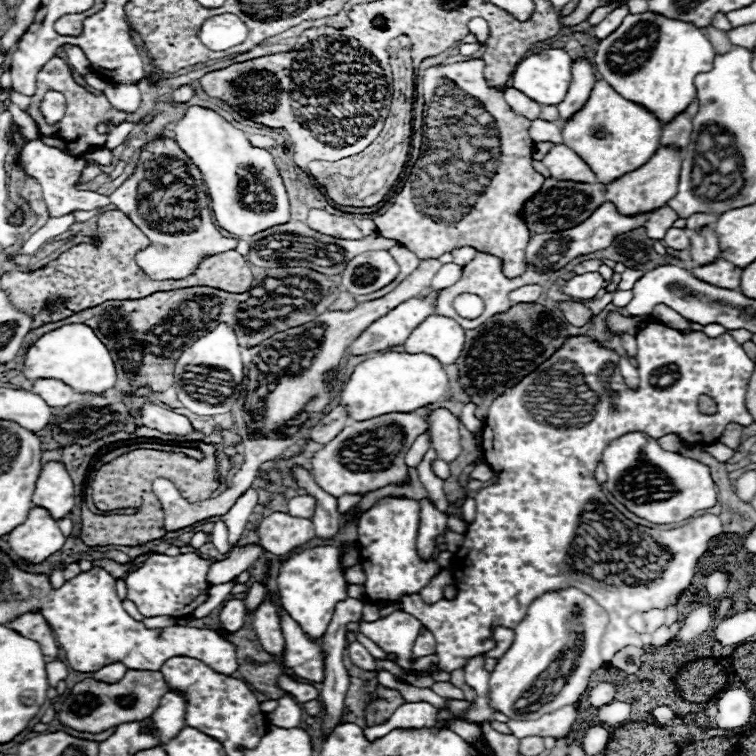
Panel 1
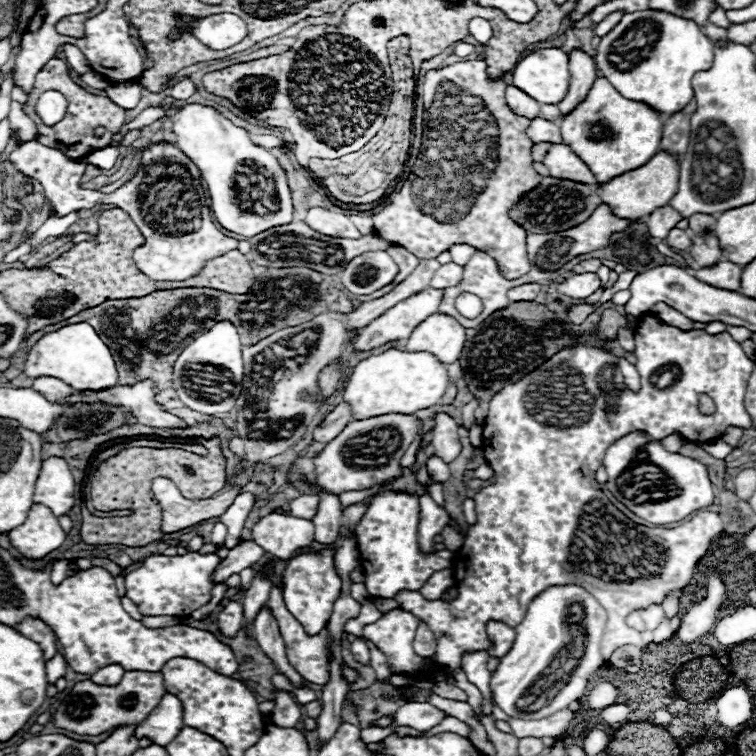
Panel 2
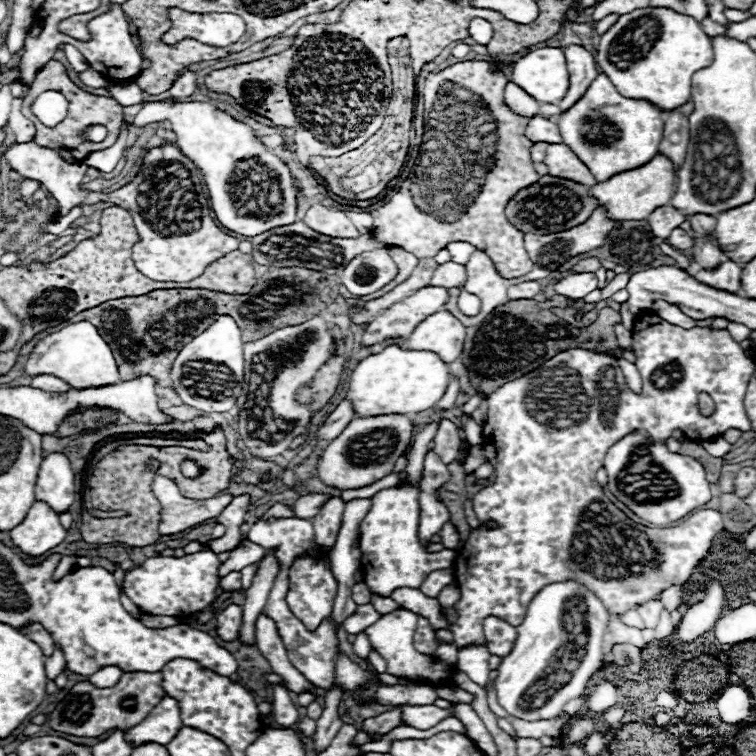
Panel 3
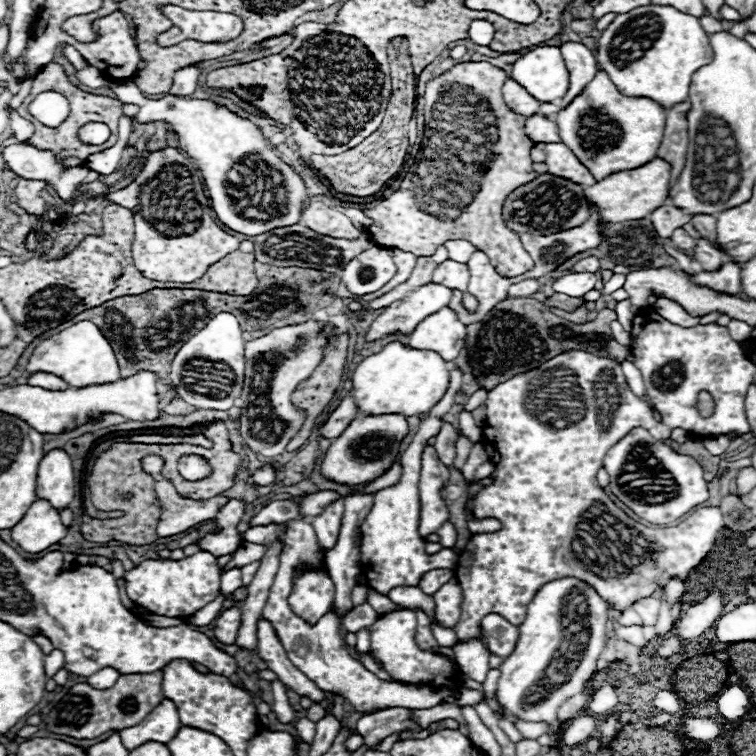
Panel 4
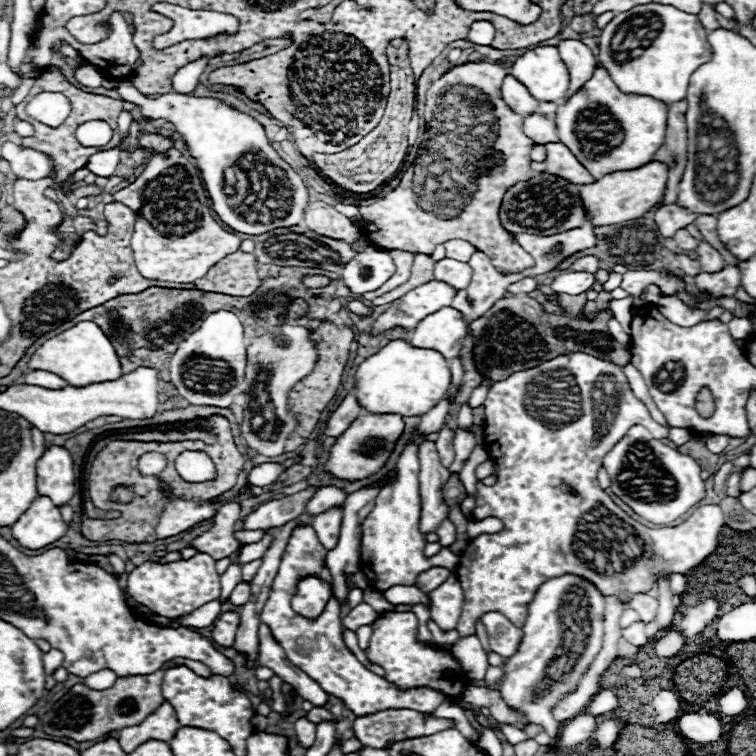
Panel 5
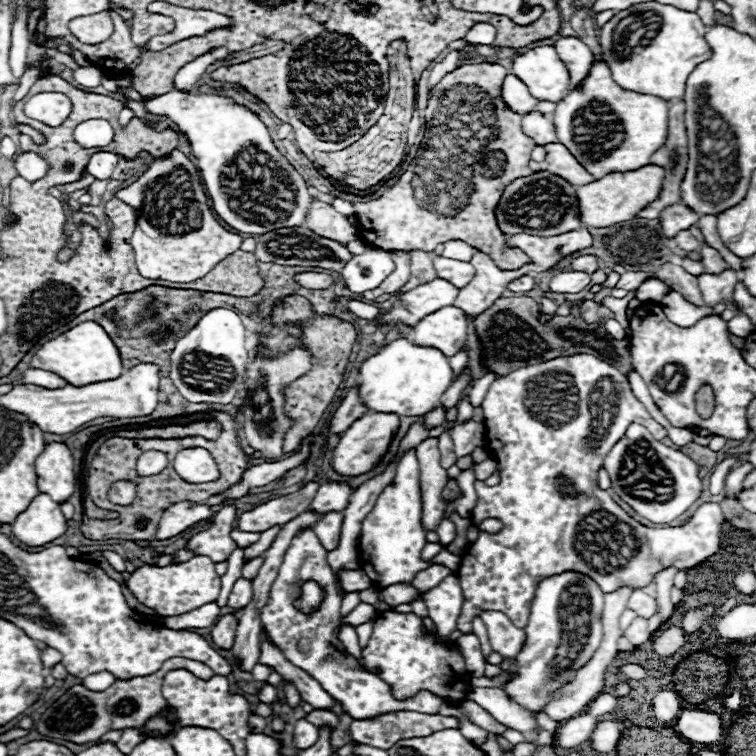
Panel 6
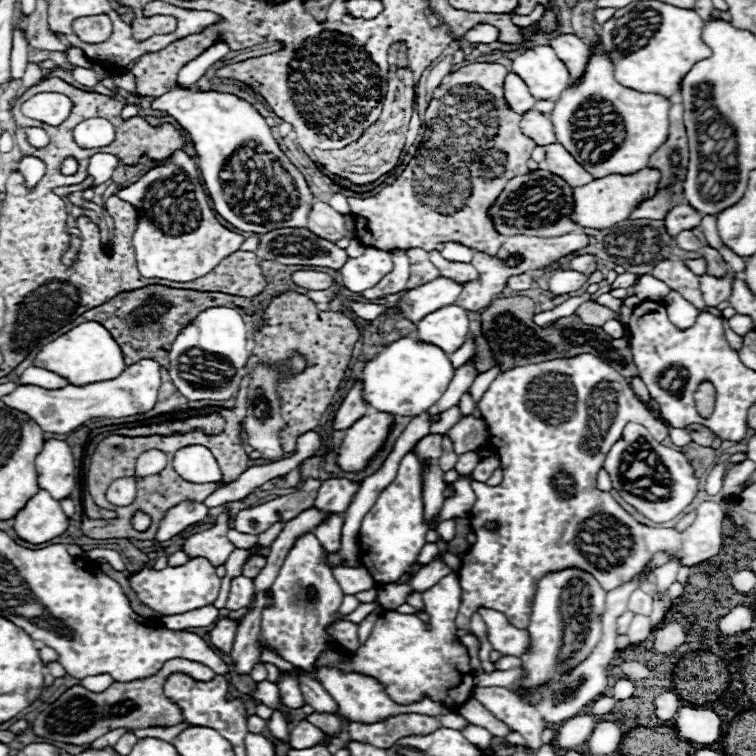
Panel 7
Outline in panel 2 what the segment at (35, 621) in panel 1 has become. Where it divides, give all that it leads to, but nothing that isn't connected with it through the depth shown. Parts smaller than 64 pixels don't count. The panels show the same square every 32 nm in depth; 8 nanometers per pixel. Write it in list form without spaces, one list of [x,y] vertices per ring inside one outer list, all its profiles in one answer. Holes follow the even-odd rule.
[[[26,618],[22,624],[14,626],[20,634],[24,634],[26,638],[38,642],[42,646],[42,652],[44,652],[44,658],[50,660],[56,652],[58,652],[58,646],[56,646],[56,640],[54,640],[54,634],[40,622],[40,620],[34,620],[34,618]]]

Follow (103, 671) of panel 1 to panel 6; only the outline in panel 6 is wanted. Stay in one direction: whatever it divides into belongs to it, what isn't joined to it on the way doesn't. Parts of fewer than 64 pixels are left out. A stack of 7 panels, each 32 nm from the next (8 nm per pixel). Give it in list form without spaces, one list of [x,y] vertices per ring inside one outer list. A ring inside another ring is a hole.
[[[98,672],[98,674],[92,674],[92,676],[86,676],[82,680],[82,684],[90,690],[106,690],[116,678],[110,674],[110,672]]]

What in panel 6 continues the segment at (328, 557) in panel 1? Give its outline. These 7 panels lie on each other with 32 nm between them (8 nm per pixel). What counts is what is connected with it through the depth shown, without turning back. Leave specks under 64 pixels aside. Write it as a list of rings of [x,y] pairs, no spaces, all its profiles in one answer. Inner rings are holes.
[[[306,582],[302,586],[302,598],[296,600],[296,608],[310,612],[314,608],[318,608],[318,604],[322,602],[322,590],[318,588],[316,582]]]

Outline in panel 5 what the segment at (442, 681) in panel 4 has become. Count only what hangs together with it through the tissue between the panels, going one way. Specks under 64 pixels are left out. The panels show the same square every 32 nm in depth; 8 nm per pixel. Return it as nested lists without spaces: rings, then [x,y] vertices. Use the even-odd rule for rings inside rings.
[[[384,612],[374,622],[374,632],[370,646],[364,650],[372,664],[384,668],[384,678],[402,690],[410,688],[430,688],[434,692],[446,694],[450,698],[462,696],[466,688],[466,674],[460,660],[438,646],[426,646],[418,640],[418,619],[411,612]]]

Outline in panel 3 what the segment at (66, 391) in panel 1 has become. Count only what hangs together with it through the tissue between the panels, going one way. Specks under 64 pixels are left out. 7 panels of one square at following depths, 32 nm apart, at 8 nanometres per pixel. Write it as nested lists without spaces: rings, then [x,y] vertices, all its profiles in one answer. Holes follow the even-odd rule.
[[[38,374],[32,378],[32,386],[40,388],[44,392],[66,392],[70,390],[70,386],[66,382],[62,382],[60,378],[54,378],[50,374]]]

